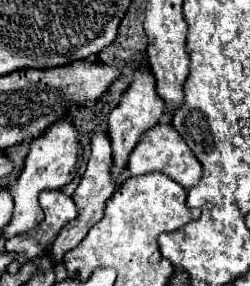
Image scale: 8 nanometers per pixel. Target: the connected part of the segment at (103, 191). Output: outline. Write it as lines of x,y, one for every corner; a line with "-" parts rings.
100,126
98,130
92,130
92,154
90,154
90,160
88,160
88,168
76,188
76,192
72,194
72,200
76,202
78,206
78,216
64,224
64,228
60,230
58,238
54,240
52,248
50,248
50,258
54,262
62,262
64,254
68,250
72,250
76,244
80,244
84,240
84,234
88,234
88,230
104,216
104,206
106,206
106,200
114,194
116,190
116,180
112,180
112,146
110,146
110,136
108,132
104,132

